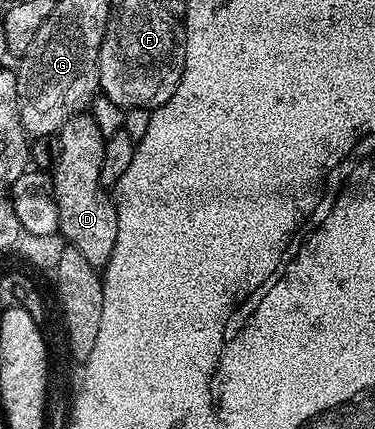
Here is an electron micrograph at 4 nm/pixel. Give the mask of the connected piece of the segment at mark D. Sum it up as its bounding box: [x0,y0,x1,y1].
[53,112,117,267]

